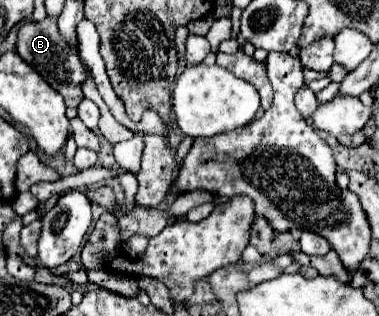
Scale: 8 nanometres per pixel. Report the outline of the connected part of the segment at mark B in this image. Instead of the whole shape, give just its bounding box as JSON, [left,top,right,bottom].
[16,16,88,106]

